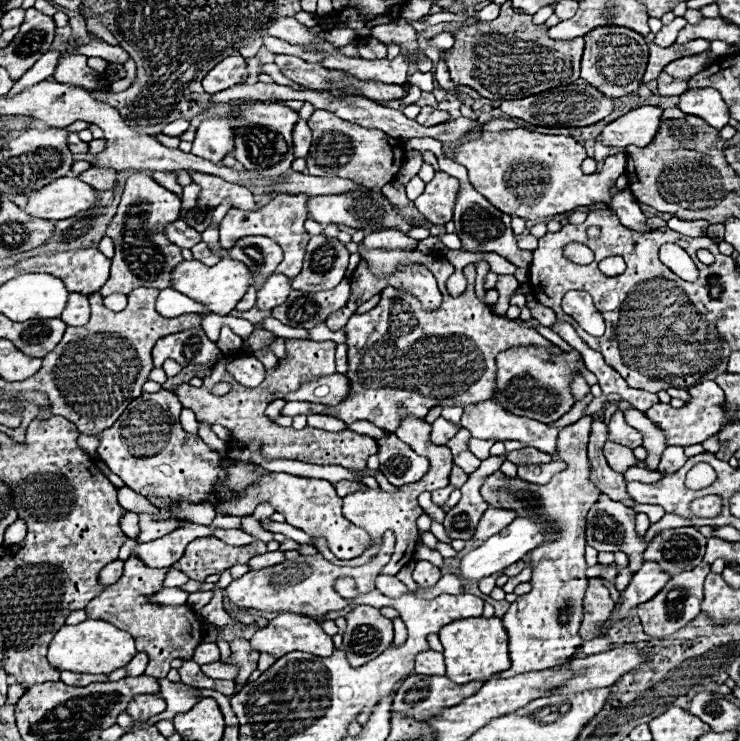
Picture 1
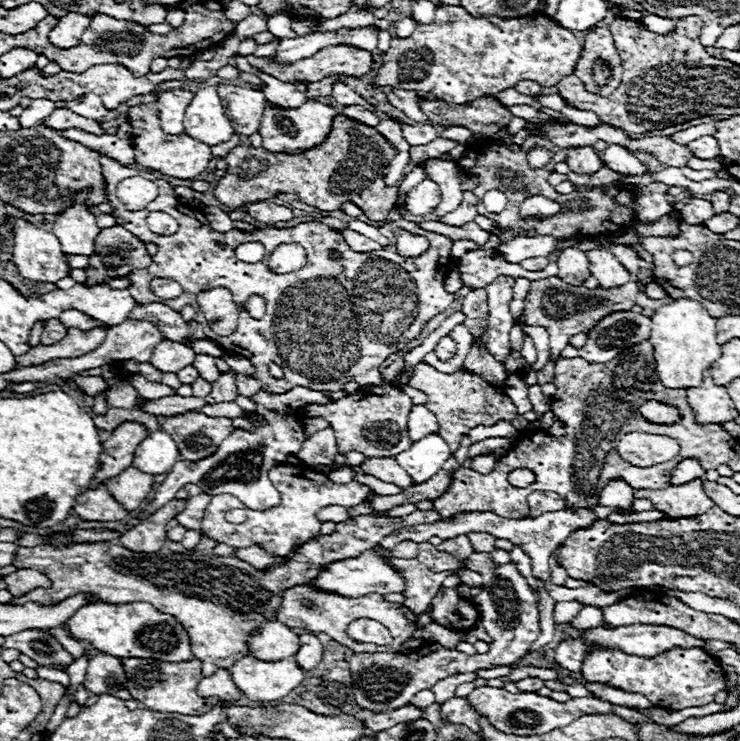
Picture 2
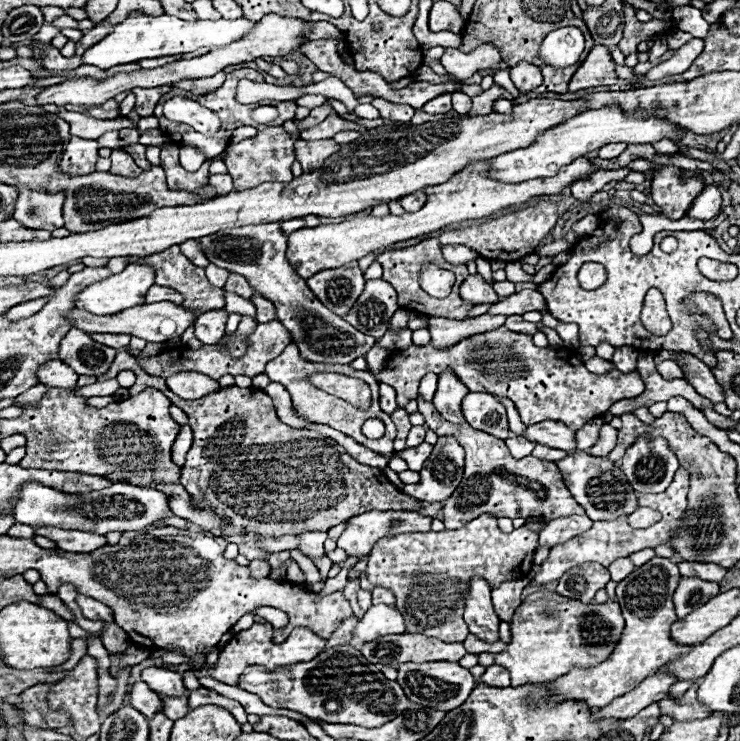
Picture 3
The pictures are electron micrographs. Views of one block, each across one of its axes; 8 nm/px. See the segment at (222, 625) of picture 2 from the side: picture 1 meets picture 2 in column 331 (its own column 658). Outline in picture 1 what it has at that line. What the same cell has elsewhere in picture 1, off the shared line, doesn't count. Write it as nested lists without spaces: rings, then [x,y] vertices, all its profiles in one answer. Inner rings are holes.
[[[692,526],[664,530],[644,550],[646,562],[658,562],[660,568],[674,576],[686,570],[694,570],[704,556],[706,538]]]

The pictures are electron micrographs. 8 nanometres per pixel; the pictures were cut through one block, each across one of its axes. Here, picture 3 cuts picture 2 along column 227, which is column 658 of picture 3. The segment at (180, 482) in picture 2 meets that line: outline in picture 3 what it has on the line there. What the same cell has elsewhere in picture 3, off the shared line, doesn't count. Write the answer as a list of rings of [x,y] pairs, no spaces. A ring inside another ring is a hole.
[[[640,438],[626,450],[620,468],[636,492],[658,494],[670,486],[678,470],[678,460],[666,440]]]

